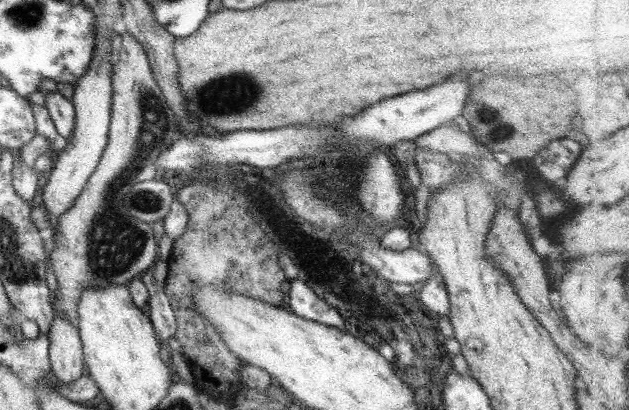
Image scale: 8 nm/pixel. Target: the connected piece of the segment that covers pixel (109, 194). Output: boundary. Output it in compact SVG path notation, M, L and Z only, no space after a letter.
M131 34L117 39L110 74L113 91L108 136L102 157L89 175L73 204L58 217L53 228L56 244L48 253L56 278L51 294L52 307L63 313L76 328L76 304L85 288L127 285L138 272L149 269L157 260L158 249L151 224L129 216L121 197L134 185L153 179L154 158L178 140L176 120L151 73L143 48Z

